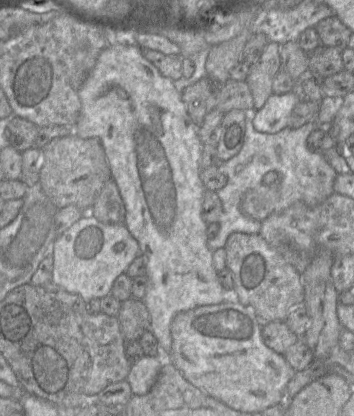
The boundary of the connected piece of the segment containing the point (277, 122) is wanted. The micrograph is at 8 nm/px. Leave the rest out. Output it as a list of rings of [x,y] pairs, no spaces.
[[[293,91],[285,94],[271,94],[264,106],[255,111],[252,119],[254,128],[262,133],[278,133],[288,127],[290,115],[299,102],[299,98]]]

